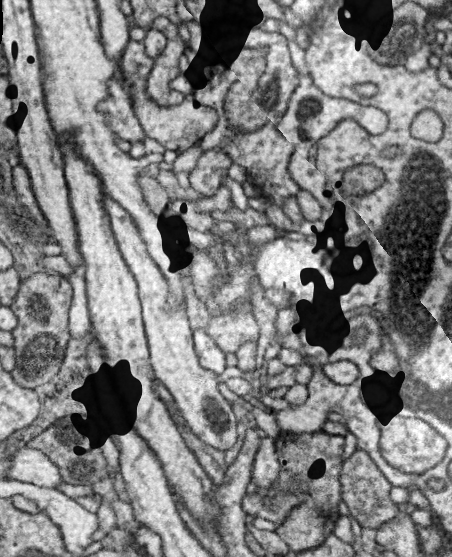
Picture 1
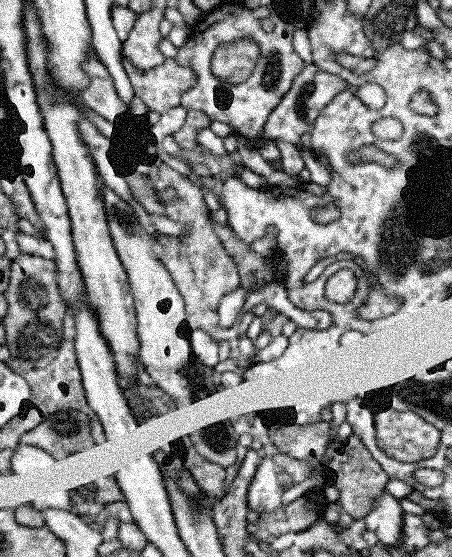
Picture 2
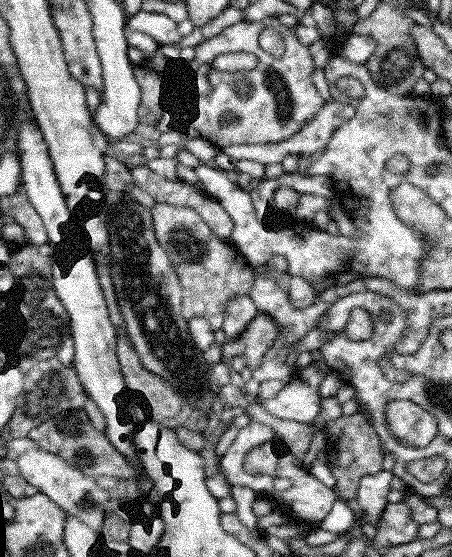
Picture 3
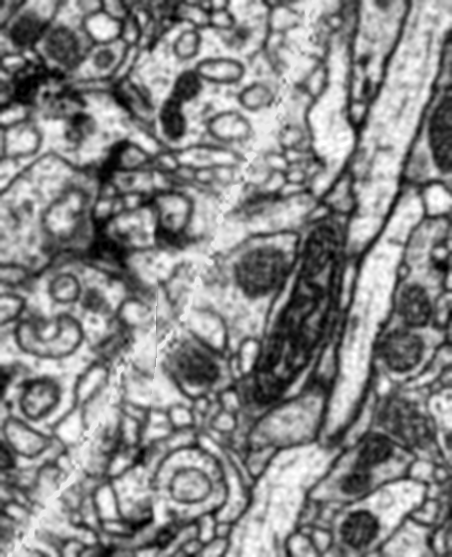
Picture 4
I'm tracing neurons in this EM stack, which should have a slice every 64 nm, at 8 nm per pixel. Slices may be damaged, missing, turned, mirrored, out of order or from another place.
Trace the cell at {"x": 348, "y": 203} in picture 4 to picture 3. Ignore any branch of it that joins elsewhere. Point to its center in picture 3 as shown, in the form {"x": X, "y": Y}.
{"x": 118, "y": 177}

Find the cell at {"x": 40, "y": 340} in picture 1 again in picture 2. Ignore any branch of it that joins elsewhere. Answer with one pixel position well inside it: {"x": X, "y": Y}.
{"x": 34, "y": 325}

